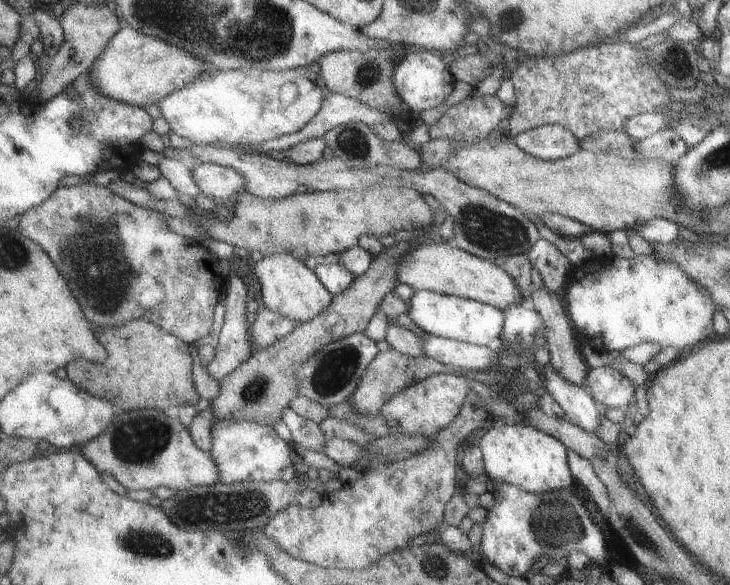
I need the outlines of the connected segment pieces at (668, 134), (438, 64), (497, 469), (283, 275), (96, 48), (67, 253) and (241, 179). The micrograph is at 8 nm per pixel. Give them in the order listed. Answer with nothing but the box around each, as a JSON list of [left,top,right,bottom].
[[635,130,689,164],[395,50,455,114],[477,422,573,494],[255,254,335,324],[35,4,125,102],[17,182,227,348],[193,164,247,208]]

